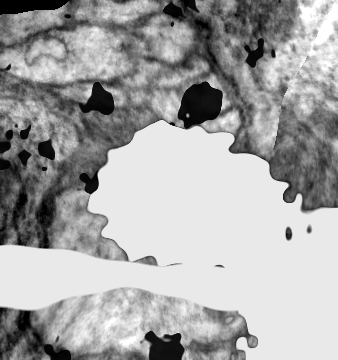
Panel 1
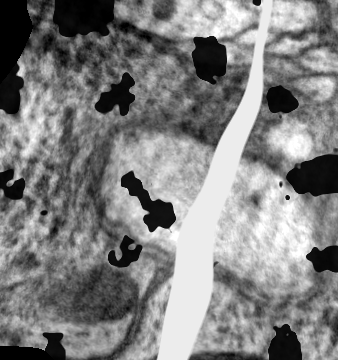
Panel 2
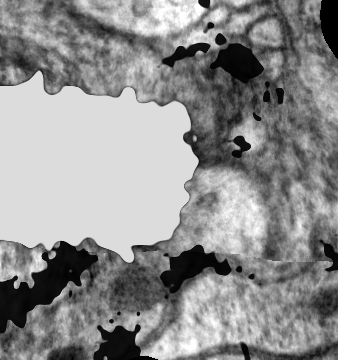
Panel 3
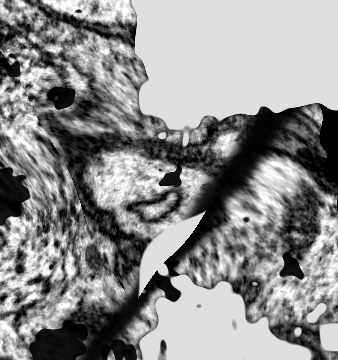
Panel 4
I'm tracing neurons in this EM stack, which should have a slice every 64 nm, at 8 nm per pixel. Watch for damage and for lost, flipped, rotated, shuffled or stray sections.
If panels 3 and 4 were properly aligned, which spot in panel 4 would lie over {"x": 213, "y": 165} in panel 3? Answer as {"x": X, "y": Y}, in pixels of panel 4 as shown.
{"x": 190, "y": 163}

